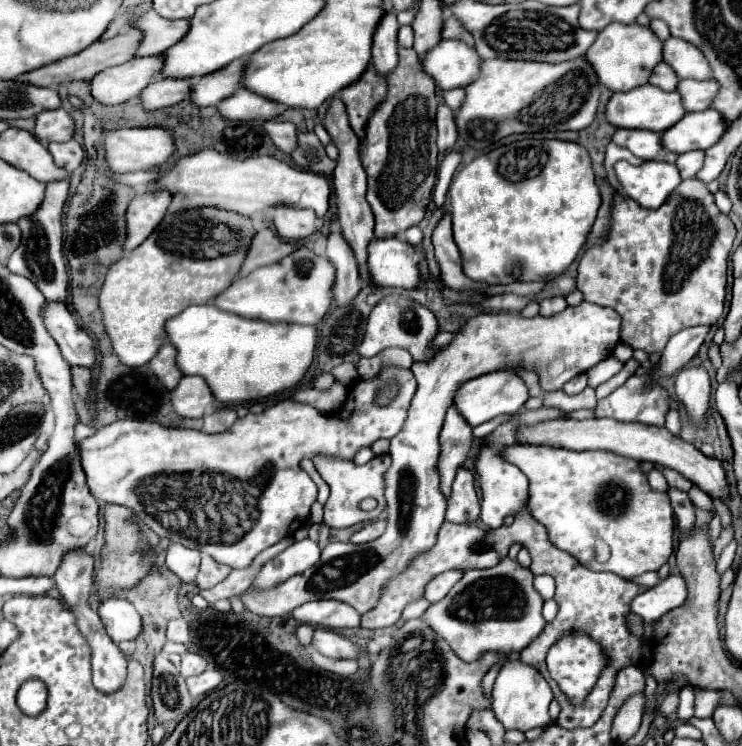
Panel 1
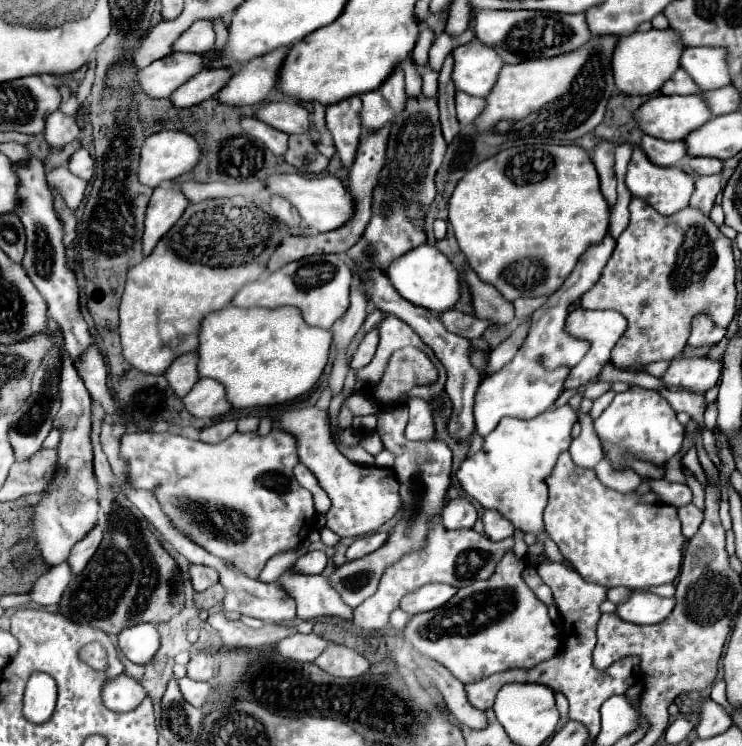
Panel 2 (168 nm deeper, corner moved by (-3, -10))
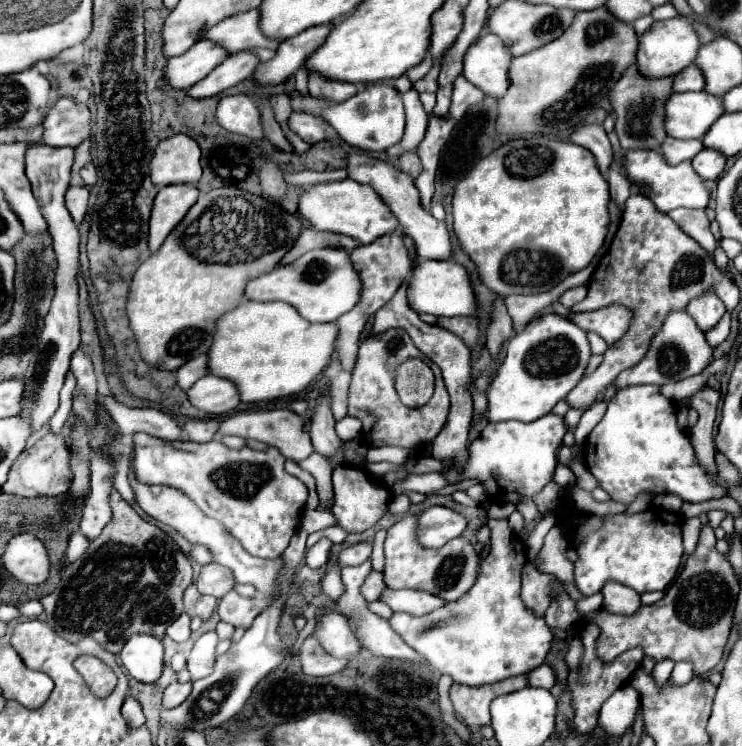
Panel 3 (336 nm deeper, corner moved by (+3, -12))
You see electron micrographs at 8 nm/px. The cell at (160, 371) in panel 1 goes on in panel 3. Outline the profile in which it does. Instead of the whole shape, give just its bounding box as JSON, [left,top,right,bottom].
[175,356,207,392]

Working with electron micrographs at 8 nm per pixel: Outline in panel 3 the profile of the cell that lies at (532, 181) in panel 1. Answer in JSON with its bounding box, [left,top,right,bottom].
[453,138,609,296]

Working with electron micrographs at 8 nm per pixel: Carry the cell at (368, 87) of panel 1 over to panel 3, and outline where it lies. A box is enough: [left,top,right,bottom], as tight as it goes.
[279,228,359,266]

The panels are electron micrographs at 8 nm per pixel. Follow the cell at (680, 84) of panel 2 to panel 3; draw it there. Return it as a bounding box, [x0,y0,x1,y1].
[673,66,703,92]

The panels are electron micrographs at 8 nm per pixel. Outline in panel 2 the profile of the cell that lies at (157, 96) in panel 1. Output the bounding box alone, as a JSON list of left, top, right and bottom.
[171,68,233,108]

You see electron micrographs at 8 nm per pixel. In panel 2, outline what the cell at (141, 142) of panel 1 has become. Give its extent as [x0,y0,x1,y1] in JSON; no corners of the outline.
[139,130,201,186]

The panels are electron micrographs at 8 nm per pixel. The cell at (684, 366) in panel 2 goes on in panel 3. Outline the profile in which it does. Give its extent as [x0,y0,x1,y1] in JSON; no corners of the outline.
[615,312,713,388]

